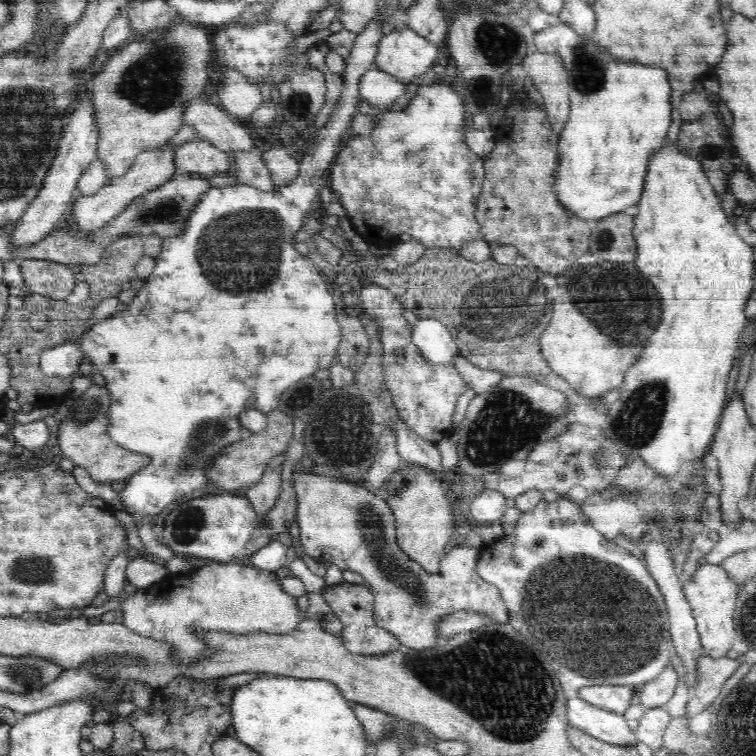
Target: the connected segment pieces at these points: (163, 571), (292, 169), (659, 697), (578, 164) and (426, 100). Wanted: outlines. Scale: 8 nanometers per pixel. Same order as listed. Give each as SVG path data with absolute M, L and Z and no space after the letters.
M138 556L127 564L125 580L136 586L138 591L142 591L159 582L172 571L173 568L168 565L162 566L154 563L151 558Z
M277 145L267 150L263 153L262 160L278 187L288 186L298 178L299 160L286 147Z
M671 665L666 666L654 680L645 682L636 690L636 698L643 710L665 707L674 694L676 684L678 684L676 671Z
M559 23L535 31L532 42L538 52L560 54L569 78L570 112L568 122L558 136L558 166L553 189L560 204L571 214L596 222L612 214L618 214L639 201L649 156L667 142L666 133L672 123L672 89L667 72L663 68L613 58L595 44L594 34L595 32L592 32L588 38L582 38L571 30L569 24Z
M437 82L430 85L422 85L419 86L416 96L410 100L404 109L400 111L378 112L374 130L370 134L350 137L345 140L336 160L330 165L330 184L335 199L338 199L340 204L344 206L344 210L346 210L345 216L350 221L356 233L367 241L375 241L376 246L390 248L392 247L390 241L398 240L402 234L408 234L408 236L415 238L427 249L443 248L443 250L451 250L451 252L458 253L464 242L482 238L479 233L480 225L475 217L475 206L477 205L478 197L483 191L485 166L483 165L482 158L468 148L468 131L463 128L465 124L464 105L465 101L463 97L457 95L451 85L439 84Z

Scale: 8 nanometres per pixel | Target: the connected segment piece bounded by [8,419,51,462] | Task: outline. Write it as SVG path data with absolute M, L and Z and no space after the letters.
M43 419L32 421L27 424L21 424L14 421L10 425L8 435L14 440L28 448L34 453L34 461L40 462L42 459L42 448L50 438L50 428Z

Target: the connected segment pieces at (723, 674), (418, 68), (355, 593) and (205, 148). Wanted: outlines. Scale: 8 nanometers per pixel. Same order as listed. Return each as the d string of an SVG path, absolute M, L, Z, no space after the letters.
M726 655L722 658L705 656L697 660L697 681L690 688L695 691L695 697L689 698L686 705L685 716L688 719L702 712L718 698L726 679L736 672L738 665L737 658L730 659Z
M399 25L379 40L374 65L378 70L395 76L404 83L411 82L415 76L430 70L435 64L440 50L439 45L410 30L406 25Z
M345 582L339 585L326 586L321 592L326 603L336 613L336 617L342 621L343 628L339 637L352 654L386 654L402 648L403 644L394 634L377 625L374 618L375 594L369 587Z
M202 139L180 145L174 153L174 164L178 172L206 178L226 173L231 168L229 153Z

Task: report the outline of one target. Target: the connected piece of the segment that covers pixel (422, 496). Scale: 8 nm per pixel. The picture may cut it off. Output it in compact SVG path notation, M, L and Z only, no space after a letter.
M408 466L388 478L388 504L396 521L396 540L404 554L417 562L428 574L436 574L442 566L443 558L449 547L456 541L453 532L454 517L452 510L456 506L444 494L444 479L422 466Z

